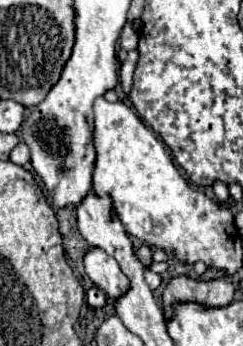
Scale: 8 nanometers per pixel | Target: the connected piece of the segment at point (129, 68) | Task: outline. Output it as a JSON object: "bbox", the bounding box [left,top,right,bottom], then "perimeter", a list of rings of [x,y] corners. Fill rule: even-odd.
{"bbox":[120,50,138,94],"perimeter":[[[130,50],[126,62],[122,64],[122,70],[120,70],[120,86],[122,86],[124,94],[130,94],[130,90],[132,90],[132,76],[134,76],[136,62],[138,62],[138,50]]]}

